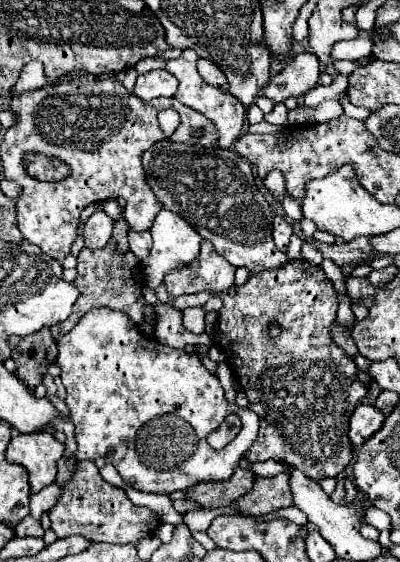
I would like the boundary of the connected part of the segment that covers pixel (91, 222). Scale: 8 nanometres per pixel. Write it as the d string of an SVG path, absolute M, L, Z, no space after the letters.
M103 210L93 212L83 226L85 246L87 248L103 248L111 236L111 230L113 230L113 220Z

